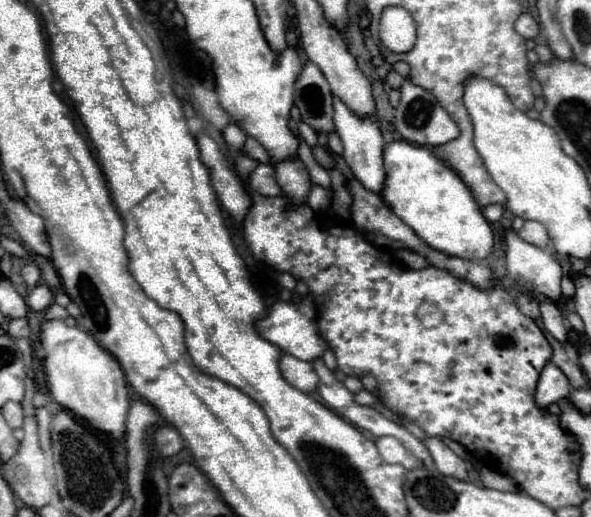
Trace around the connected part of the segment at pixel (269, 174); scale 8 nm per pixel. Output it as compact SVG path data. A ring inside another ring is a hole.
M258 165L250 175L248 175L248 187L264 197L276 197L280 195L280 187L274 181L274 167L270 165Z

